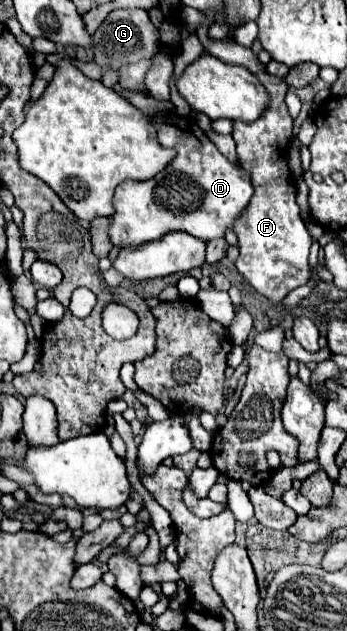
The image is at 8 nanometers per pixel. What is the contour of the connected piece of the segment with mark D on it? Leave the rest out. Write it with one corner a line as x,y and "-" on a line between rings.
155,115
151,123
159,143
175,149
177,157
149,181
125,181
117,187
113,197
115,215
109,227
113,245
137,247
171,231
183,231
207,243
225,237
225,231
233,229
253,195
249,173
241,165
231,163
193,119

